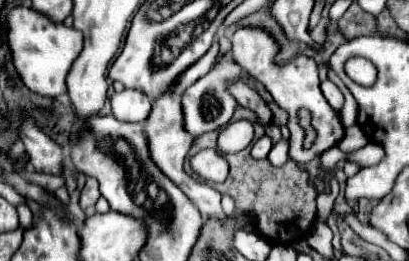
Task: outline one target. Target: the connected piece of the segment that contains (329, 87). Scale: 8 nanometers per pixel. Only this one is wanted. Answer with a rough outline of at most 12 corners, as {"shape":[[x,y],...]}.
{"shape":[[331,80],[321,82],[321,92],[335,112],[343,108],[343,94]]}

